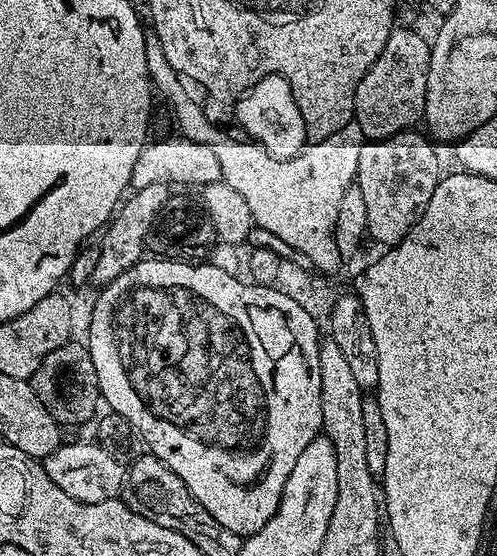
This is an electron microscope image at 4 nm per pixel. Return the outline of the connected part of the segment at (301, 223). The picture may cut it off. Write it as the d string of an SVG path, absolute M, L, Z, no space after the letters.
M152 28L146 30L144 48L151 87L166 97L178 125L177 133L211 146L220 160L224 181L248 200L257 225L268 229L272 236L280 236L284 244L293 248L295 255L303 254L315 271L326 276L336 273L342 258L352 257L361 248L362 238L367 237L368 211L364 195L355 184L364 141L360 124L356 121L344 124L344 128L328 136L328 140L310 142L295 158L273 159L253 143L238 144L232 135L222 131L225 129L219 123L208 120L205 105L194 99L194 93L197 95L200 90L198 82L168 64L160 36L156 36Z

